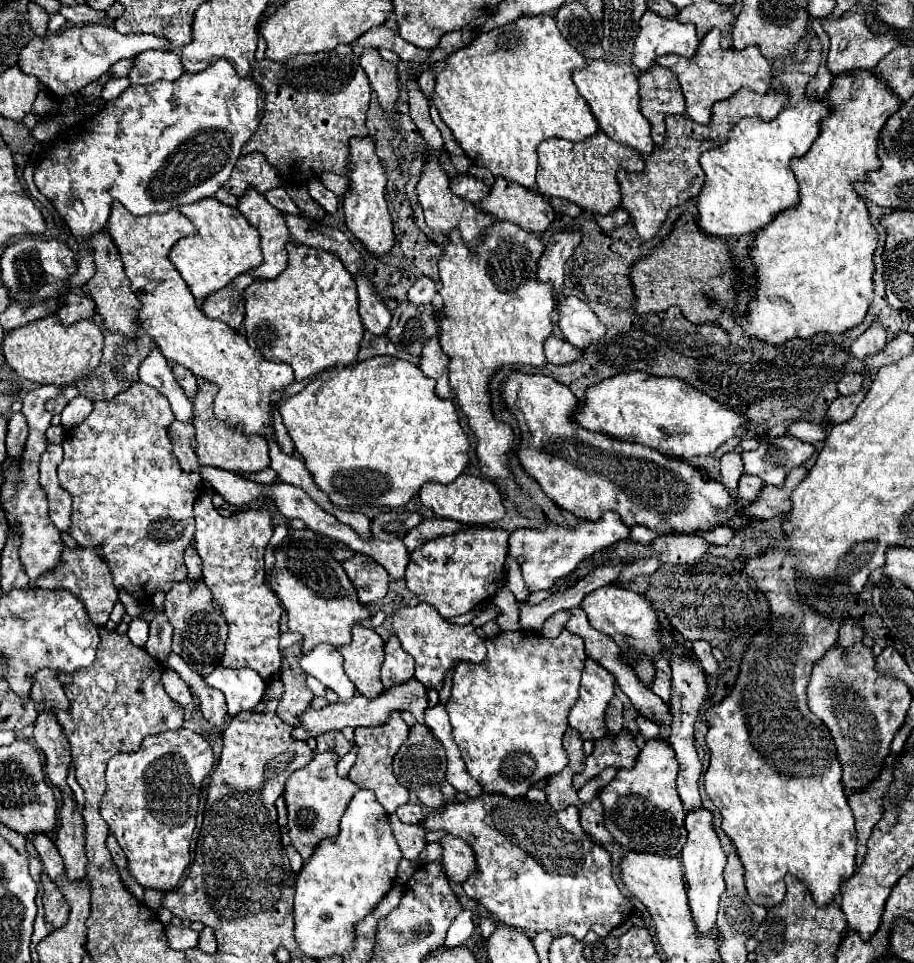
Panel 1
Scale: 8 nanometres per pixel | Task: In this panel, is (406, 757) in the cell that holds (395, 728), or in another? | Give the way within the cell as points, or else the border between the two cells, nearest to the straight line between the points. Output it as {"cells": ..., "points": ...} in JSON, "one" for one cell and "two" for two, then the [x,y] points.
{"cells":"two","points":[[409,727],[408,738],[402,743],[396,755],[394,755],[392,767],[398,783],[410,792]]}

